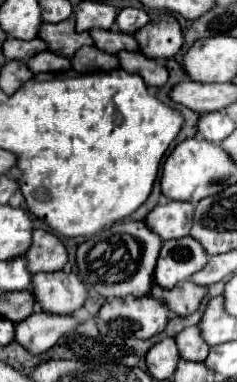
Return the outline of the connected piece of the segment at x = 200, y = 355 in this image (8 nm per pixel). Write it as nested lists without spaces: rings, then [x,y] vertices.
[[[189,326],[183,332],[179,332],[175,336],[177,344],[179,344],[179,354],[183,360],[193,360],[193,362],[203,362],[209,354],[209,344],[203,340],[201,336],[201,328],[199,326]]]

